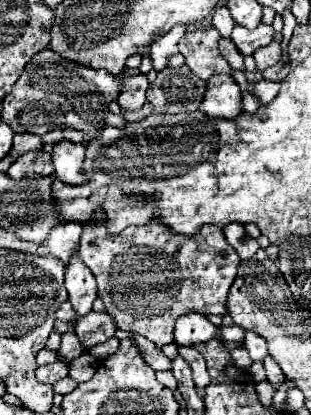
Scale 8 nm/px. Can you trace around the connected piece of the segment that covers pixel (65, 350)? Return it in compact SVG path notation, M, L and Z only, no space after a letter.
M73 330L65 332L61 338L63 338L63 340L61 340L59 354L61 354L61 356L65 356L65 358L67 358L67 362L69 362L69 360L73 360L73 358L77 358L77 356L81 356L81 354L85 352L83 342L77 338L77 334L75 334Z

